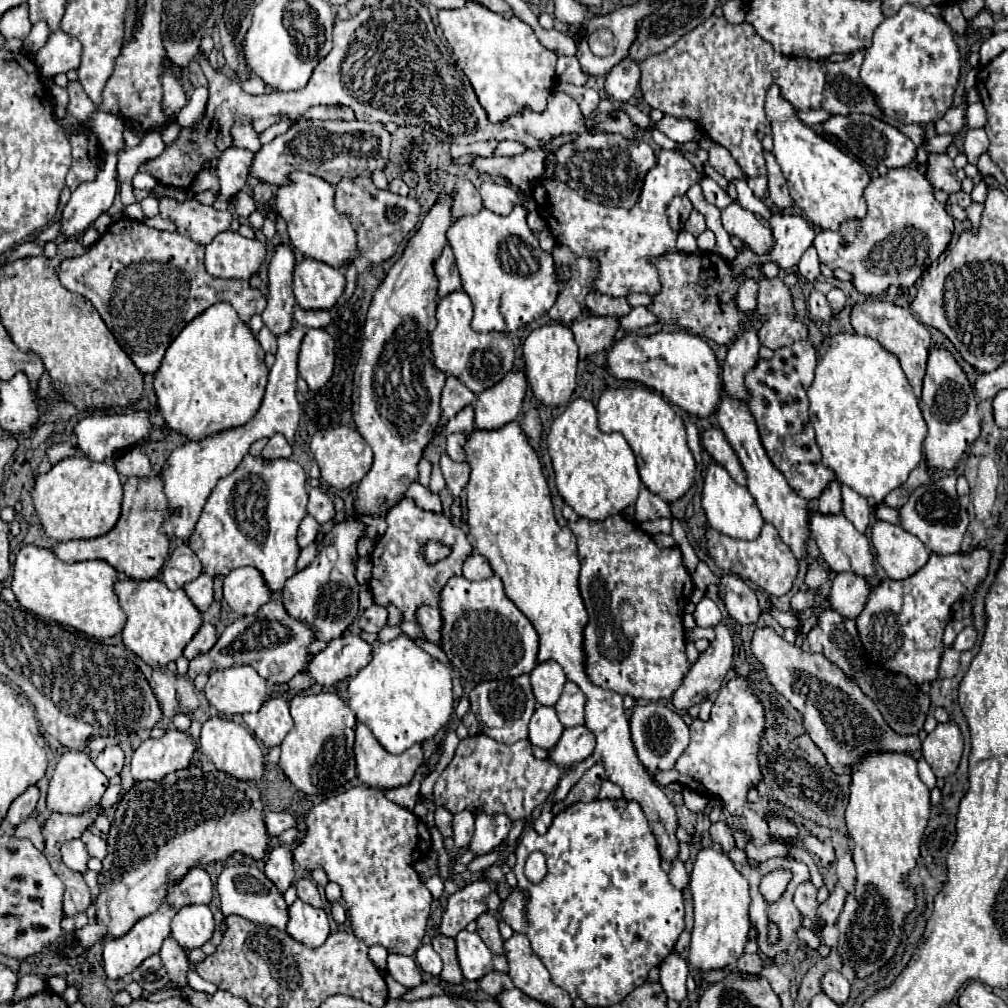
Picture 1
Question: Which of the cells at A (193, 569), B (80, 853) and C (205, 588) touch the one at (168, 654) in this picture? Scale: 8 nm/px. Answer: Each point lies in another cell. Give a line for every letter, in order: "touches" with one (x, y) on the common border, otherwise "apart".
A: touches (167, 587)
B: apart
C: touches (191, 601)

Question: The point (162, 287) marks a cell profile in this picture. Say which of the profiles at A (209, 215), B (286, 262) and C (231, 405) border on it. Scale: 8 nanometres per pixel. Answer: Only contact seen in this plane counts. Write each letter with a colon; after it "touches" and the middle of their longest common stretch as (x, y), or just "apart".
A: touches (190, 238)
B: touches (265, 305)
C: touches (193, 319)

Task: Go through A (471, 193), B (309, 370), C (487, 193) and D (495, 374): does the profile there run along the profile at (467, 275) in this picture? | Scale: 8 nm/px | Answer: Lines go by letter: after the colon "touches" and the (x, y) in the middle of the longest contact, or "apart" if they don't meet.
A: touches (469, 214)
B: apart
C: touches (500, 214)
D: touches (472, 318)

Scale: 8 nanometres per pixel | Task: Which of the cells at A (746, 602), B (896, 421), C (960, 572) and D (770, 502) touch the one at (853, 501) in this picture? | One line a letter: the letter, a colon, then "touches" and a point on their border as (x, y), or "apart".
A: apart
B: touches (858, 493)
C: apart
D: apart

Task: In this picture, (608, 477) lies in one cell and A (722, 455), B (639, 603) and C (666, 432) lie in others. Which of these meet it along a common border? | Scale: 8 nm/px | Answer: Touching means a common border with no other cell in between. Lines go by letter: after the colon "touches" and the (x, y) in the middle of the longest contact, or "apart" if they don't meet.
A: apart
B: touches (601, 519)
C: touches (625, 440)

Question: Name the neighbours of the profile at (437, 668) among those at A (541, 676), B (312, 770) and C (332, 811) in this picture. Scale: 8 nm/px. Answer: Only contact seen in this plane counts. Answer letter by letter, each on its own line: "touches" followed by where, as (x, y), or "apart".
A: apart
B: touches (351, 710)
C: apart

